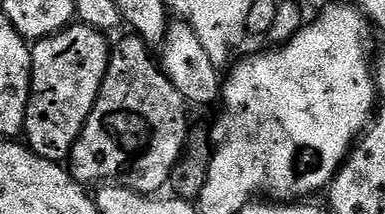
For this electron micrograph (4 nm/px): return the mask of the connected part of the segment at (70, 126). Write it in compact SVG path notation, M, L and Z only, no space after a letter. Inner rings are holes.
M76 22L31 47L31 96L22 134L27 135L26 146L37 153L37 157L63 163L70 156L103 87L112 49L107 39L104 32Z

